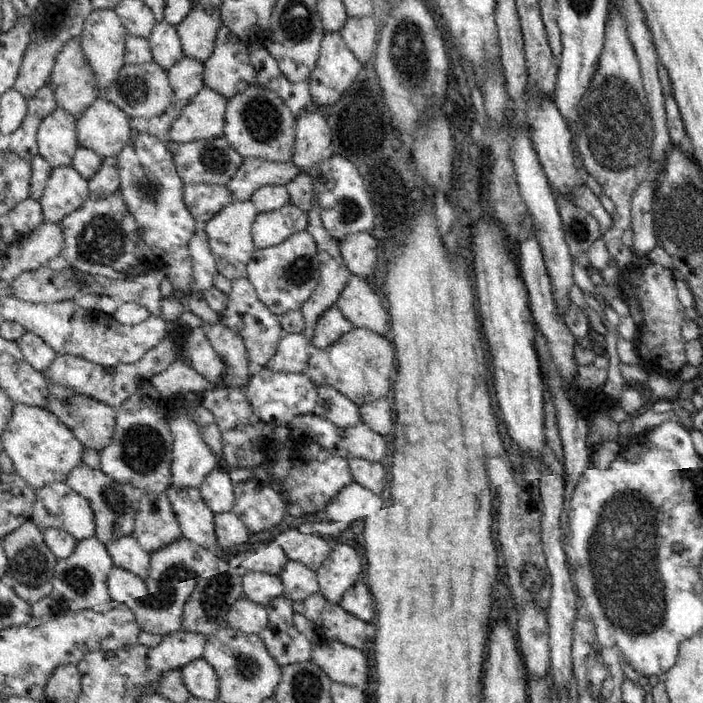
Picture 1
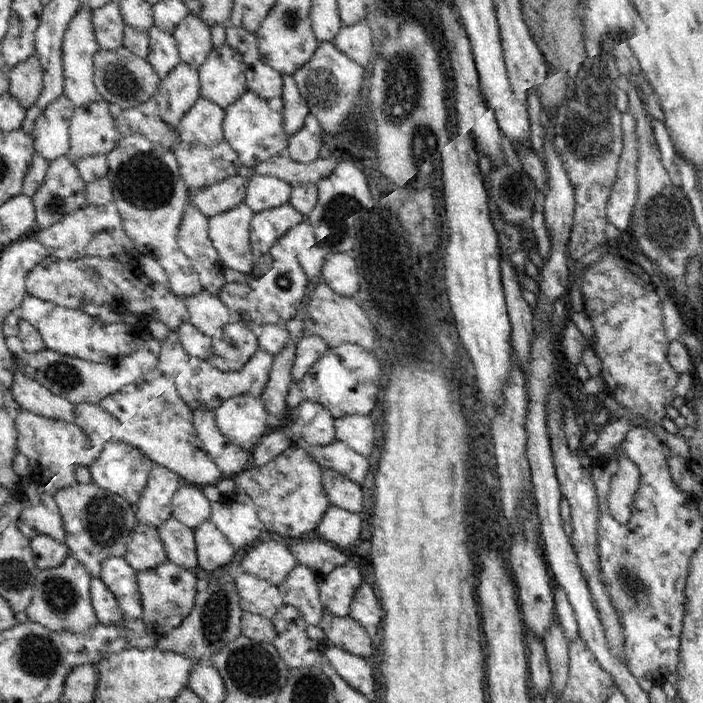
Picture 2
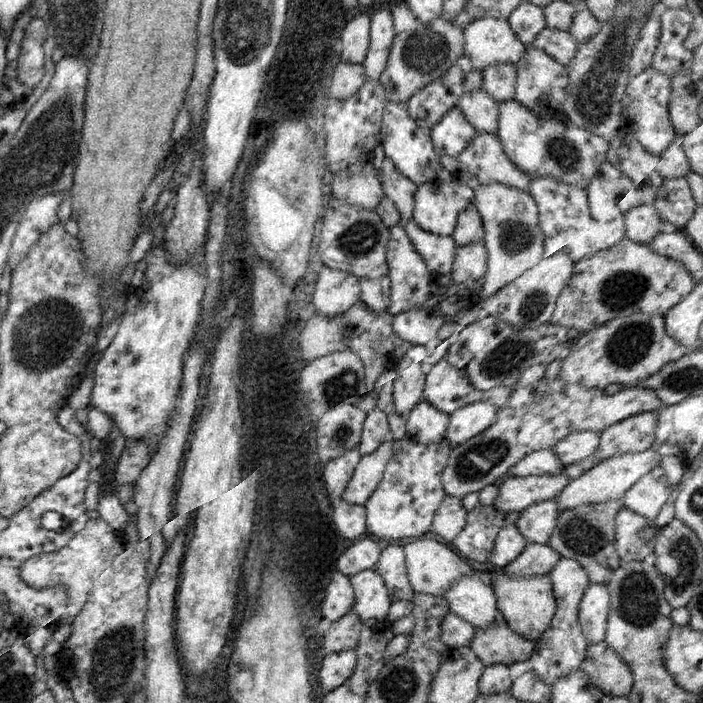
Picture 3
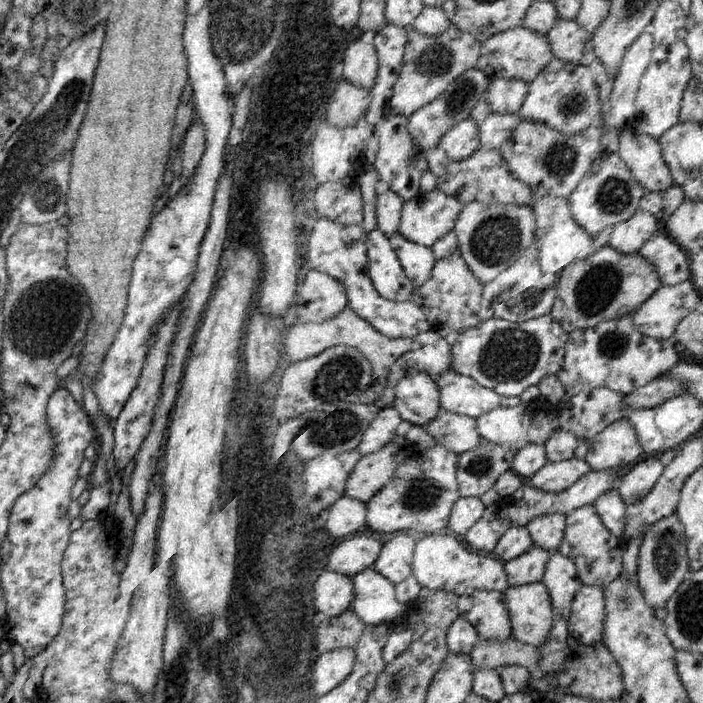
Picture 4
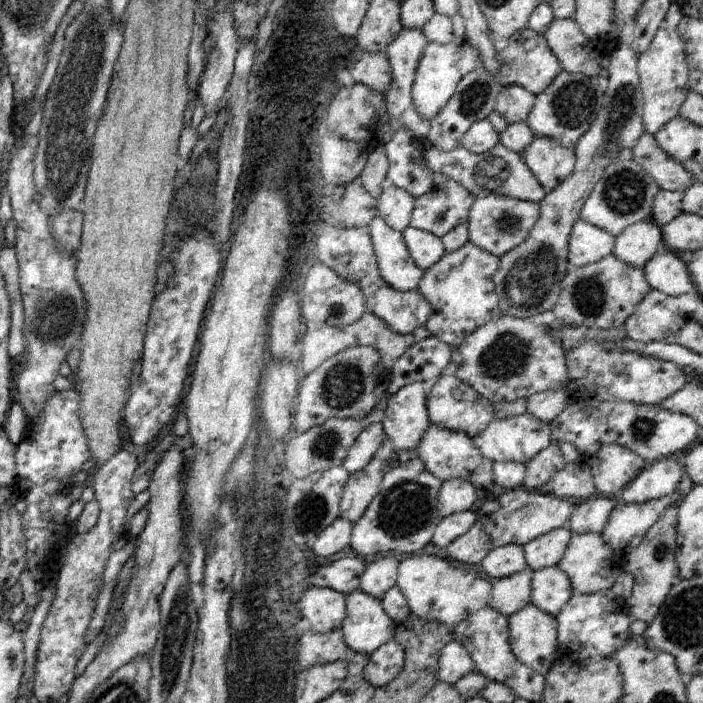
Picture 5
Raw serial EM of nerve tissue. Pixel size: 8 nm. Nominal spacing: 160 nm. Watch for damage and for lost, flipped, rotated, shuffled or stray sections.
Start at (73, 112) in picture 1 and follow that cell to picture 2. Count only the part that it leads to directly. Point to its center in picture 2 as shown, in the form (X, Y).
(79, 43)

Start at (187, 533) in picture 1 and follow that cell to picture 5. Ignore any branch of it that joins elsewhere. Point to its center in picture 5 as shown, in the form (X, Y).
(505, 562)

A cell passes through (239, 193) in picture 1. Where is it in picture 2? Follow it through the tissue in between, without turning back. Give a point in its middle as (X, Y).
(282, 167)

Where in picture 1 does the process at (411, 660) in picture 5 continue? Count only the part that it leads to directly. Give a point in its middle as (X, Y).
(304, 691)

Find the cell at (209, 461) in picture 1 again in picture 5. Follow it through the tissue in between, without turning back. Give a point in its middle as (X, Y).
(546, 552)

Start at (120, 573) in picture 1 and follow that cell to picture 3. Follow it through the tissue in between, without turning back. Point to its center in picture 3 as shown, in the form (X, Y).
(593, 611)

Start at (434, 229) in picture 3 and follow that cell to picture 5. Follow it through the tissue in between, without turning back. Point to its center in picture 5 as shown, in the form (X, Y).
(444, 207)

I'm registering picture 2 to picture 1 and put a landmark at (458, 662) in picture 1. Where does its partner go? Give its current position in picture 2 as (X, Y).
(461, 667)

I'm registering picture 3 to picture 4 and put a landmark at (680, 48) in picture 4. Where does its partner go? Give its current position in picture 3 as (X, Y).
(669, 62)

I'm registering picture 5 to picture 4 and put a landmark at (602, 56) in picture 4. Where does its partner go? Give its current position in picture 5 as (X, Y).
(600, 59)

